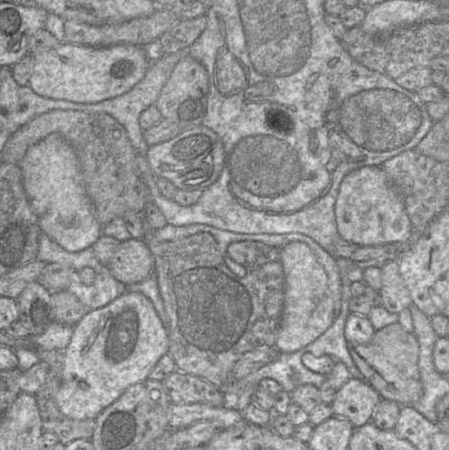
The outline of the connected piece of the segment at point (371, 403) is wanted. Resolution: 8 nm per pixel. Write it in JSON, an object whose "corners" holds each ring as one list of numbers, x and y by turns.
{"corners":[[351,377,336,390,331,407,335,416,347,419,353,427,359,427,371,421,381,400,379,393,367,381]]}

